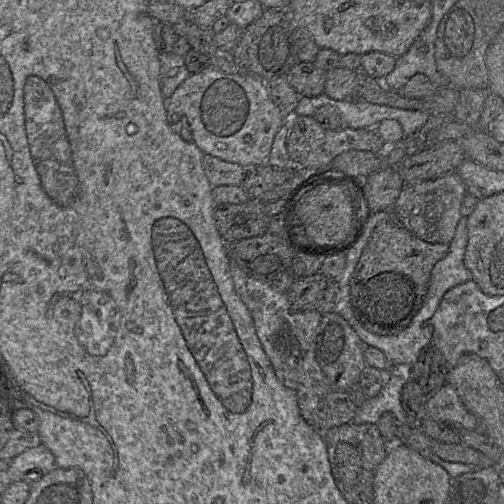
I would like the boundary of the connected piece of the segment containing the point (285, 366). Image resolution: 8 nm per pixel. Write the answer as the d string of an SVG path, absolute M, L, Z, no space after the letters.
M230 260L230 270L234 289L247 306L261 345L269 358L278 380L297 394L297 404L306 421L314 420L314 413L327 394L333 391L328 379L316 360L316 335L322 314L315 310L293 312L285 293L275 290L268 282L254 279L241 270L235 261Z

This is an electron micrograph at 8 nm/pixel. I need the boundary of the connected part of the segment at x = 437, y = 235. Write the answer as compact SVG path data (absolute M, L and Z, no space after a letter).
M456 172L417 184L405 184L392 206L392 215L421 240L449 244L462 217L460 204L466 194L466 187Z

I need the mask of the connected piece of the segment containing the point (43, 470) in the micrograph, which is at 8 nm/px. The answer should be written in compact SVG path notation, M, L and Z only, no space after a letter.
M42 445L27 449L8 461L8 474L12 482L32 483L56 467L51 451Z

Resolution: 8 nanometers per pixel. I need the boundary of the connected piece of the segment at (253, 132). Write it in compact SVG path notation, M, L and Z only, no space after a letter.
M207 67L201 72L191 74L187 79L185 79L174 91L172 96L169 99L166 99L166 113L167 121L170 125L175 125L180 120L186 120L188 127L191 130L193 137L192 142L201 150L203 154L210 154L214 157L217 157L223 161L237 163L244 168L257 167L262 164L267 163L267 159L270 155L272 149L272 144L275 138L275 135L285 122L289 122L290 119L286 119L274 104L270 92L268 89L267 82L255 74L249 73L225 73L214 67Z

